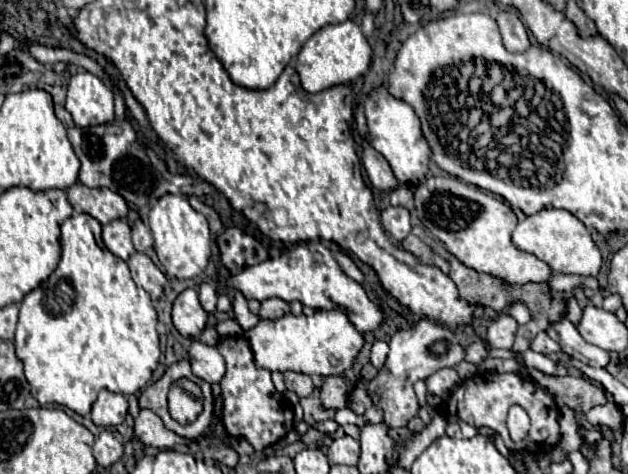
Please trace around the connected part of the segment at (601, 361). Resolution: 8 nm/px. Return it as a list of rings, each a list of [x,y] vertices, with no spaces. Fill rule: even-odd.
[[[567,318],[559,320],[557,324],[553,324],[547,330],[547,334],[553,340],[557,340],[561,344],[561,350],[567,356],[571,356],[573,360],[579,360],[579,362],[589,364],[593,368],[607,368],[611,364],[611,356],[605,350],[585,342],[583,336],[577,332],[577,328]]]

